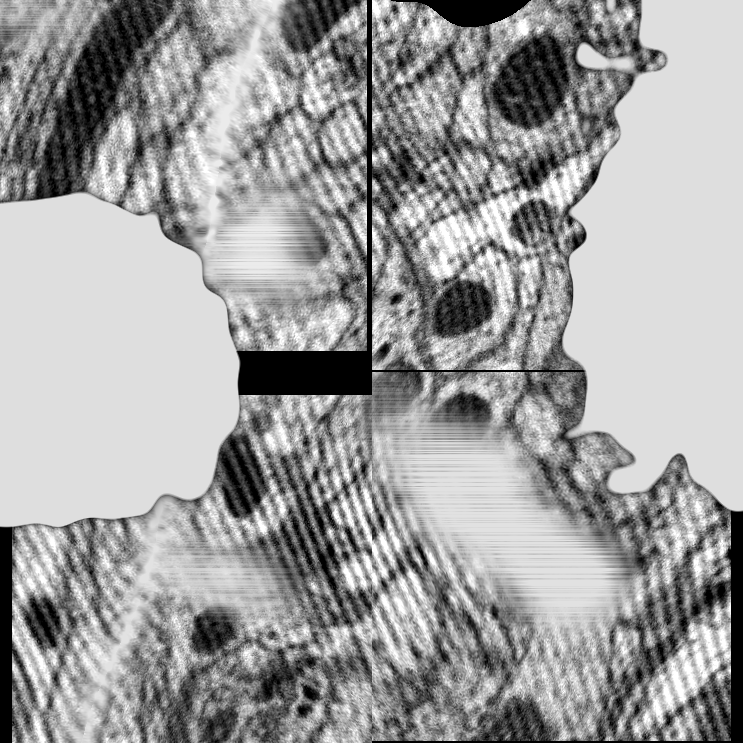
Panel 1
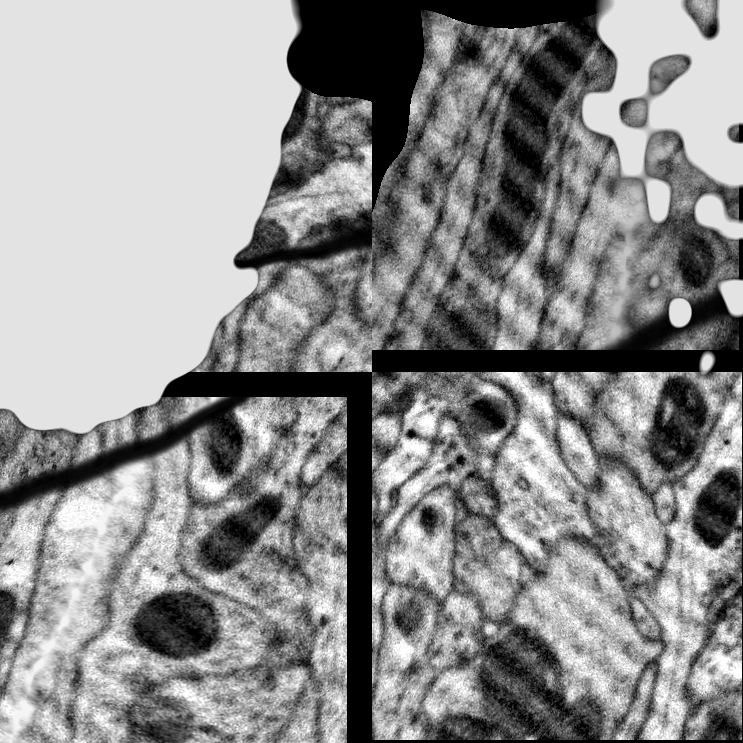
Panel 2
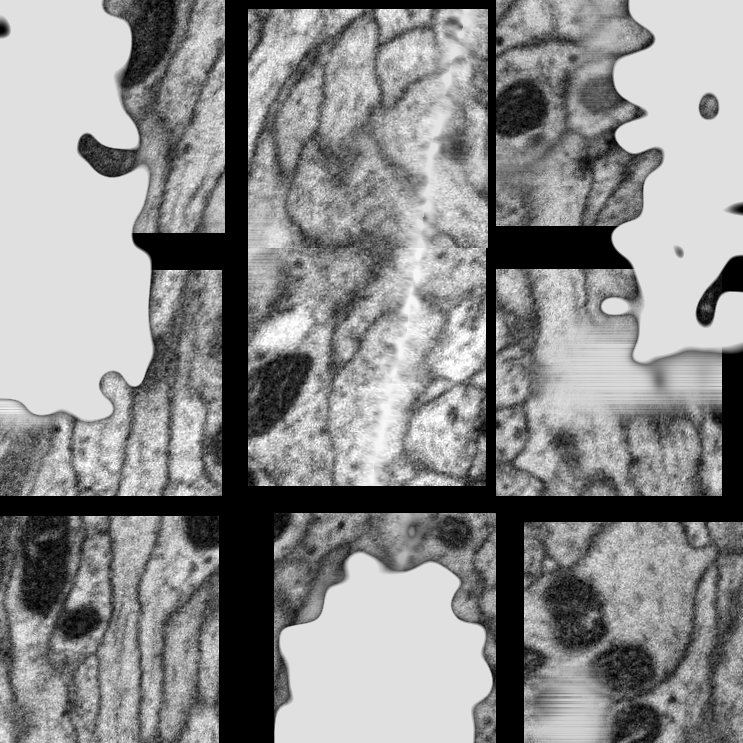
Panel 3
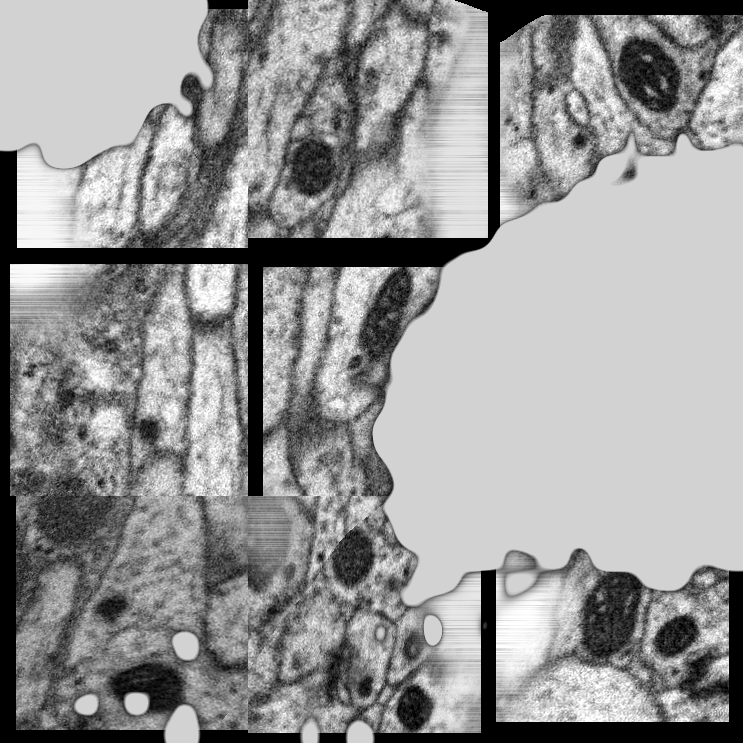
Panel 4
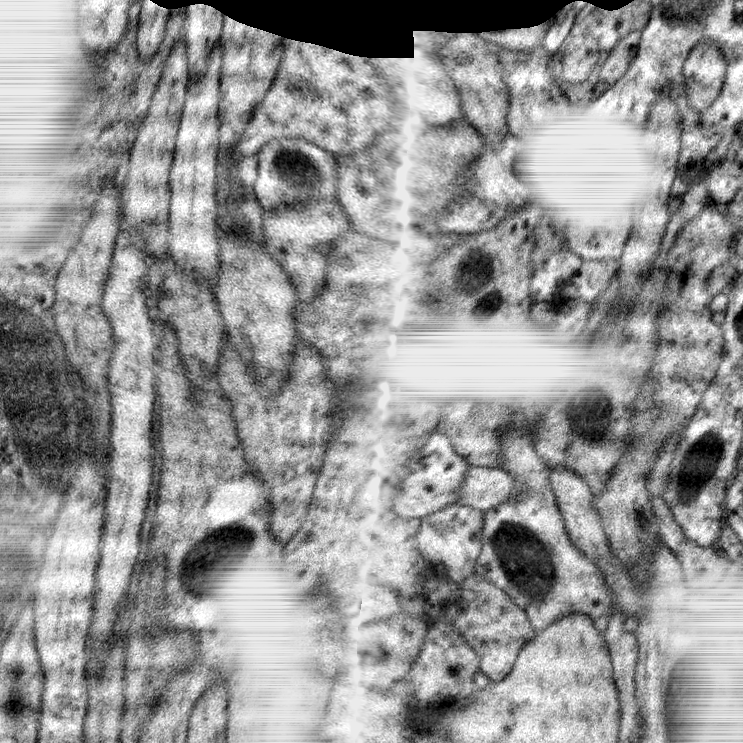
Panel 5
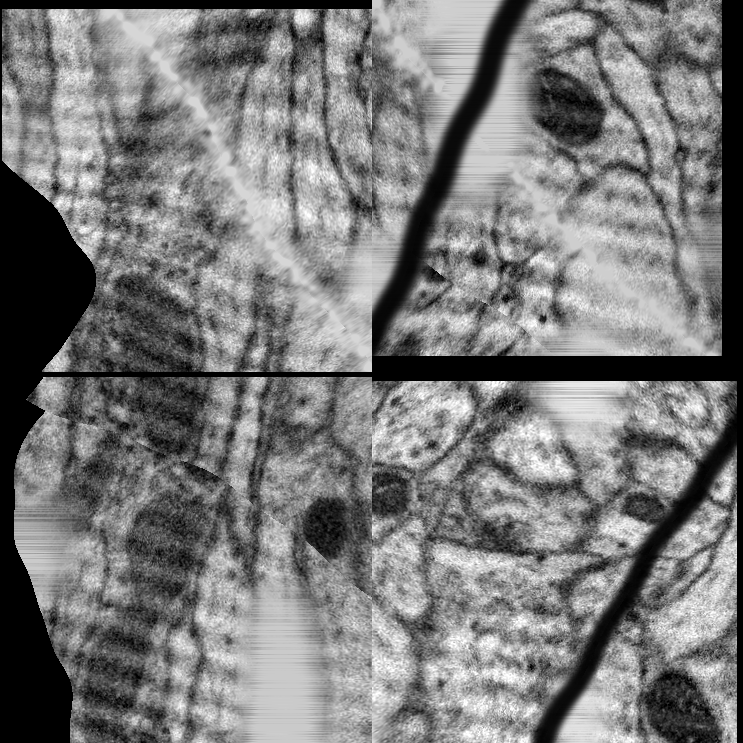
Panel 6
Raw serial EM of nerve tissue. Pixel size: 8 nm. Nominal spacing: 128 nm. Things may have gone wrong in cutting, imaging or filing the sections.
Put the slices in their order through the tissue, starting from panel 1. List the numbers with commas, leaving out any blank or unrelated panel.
1, 2, 3, 5, 6, 4

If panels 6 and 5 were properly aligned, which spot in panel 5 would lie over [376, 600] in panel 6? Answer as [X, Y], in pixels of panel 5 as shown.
[281, 300]

